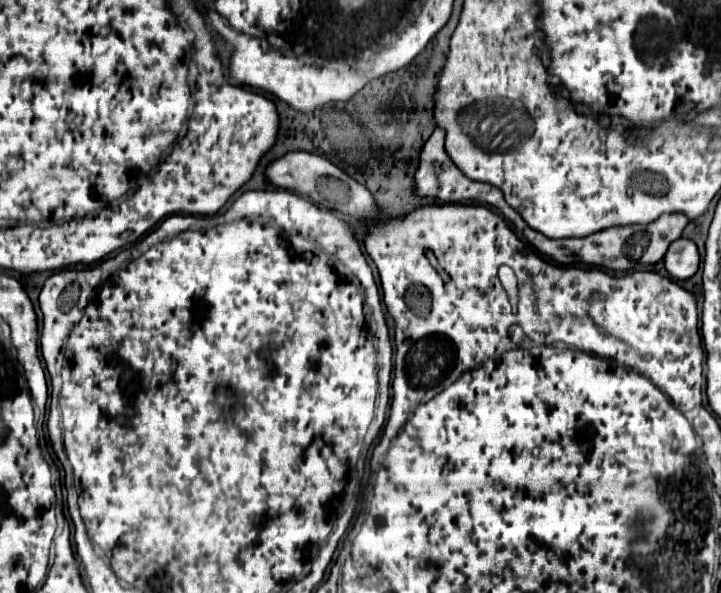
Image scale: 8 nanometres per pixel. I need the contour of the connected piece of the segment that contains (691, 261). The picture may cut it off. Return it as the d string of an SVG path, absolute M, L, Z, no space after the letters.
M685 238L675 240L669 246L663 262L665 262L665 270L669 272L673 280L691 278L699 268L699 252L697 252L695 242L685 240Z

